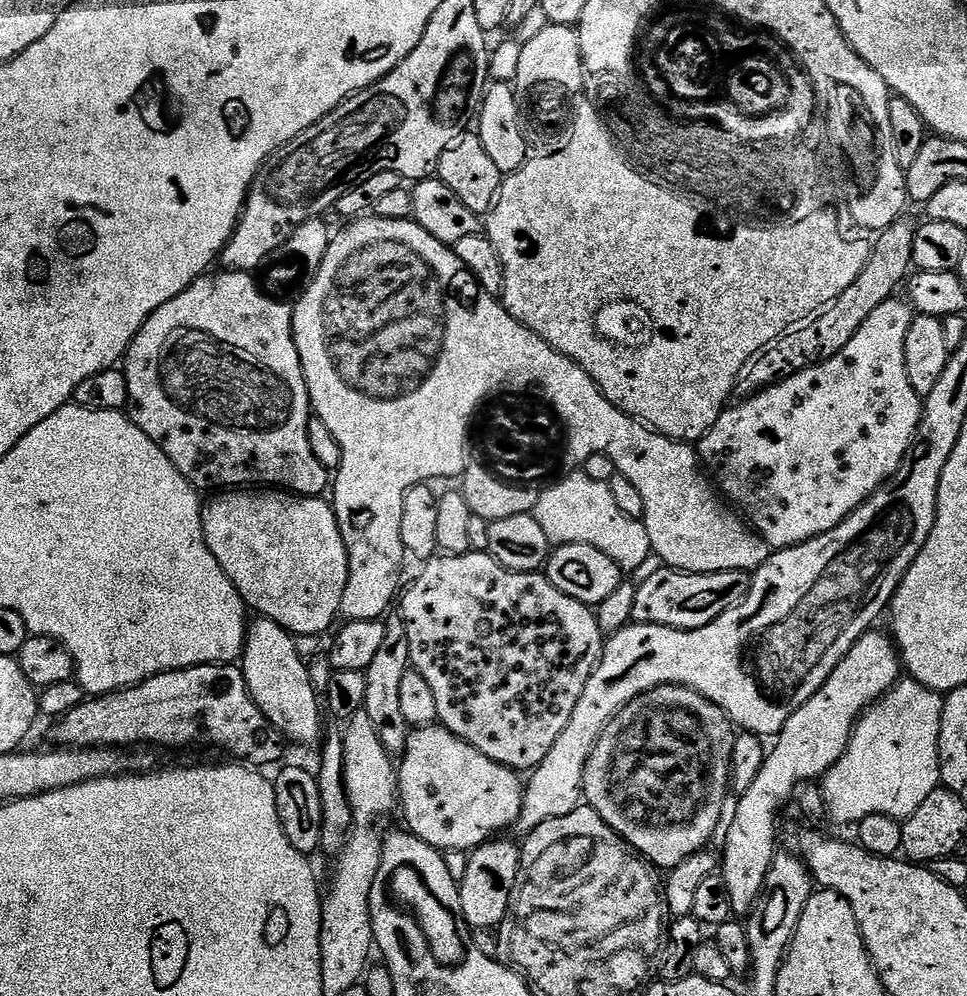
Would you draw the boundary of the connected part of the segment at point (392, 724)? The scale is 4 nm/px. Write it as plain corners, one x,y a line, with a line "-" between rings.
392,614
387,617
384,624
386,638
382,641
382,647
379,648
378,654
374,657
374,662
363,672
366,678
366,702
364,703
364,712
374,722
374,731
377,732
378,738
382,741
382,746
394,757
403,757
406,750
406,742
410,726
406,722
406,717
402,715
400,708
400,684
402,678
410,670
410,661
408,651
410,642
406,634
406,626
399,615

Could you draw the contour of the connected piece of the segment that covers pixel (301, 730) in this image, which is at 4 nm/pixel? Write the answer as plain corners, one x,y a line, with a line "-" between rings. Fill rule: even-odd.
263,618
253,619
248,625
248,634
244,642
244,651
242,653
242,667
246,686
250,690
250,698
266,714
266,718
273,724
285,741
296,744
315,744
319,745
322,740
324,724
320,721
320,712
322,716
322,700
318,695
318,689
312,684
310,674
308,673
309,665
306,660
299,656
296,649
296,639
292,633
287,632
278,622
266,620

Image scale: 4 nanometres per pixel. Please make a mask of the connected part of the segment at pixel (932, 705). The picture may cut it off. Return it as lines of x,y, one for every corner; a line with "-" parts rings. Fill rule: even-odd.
911,678
901,679
881,700
871,704
852,731
842,758
822,777
822,789
829,817
840,824
859,825
867,816
889,816
907,820
934,790
941,787
940,727
944,696

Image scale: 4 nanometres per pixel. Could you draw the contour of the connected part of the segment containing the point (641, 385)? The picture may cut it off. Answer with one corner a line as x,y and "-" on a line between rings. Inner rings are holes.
585,105
578,113
575,135
567,151
551,155
550,158
527,159
523,168
507,173
503,177
496,202
486,216
488,241
495,246
504,267
502,303
506,311
518,322
537,332
554,350
578,362
578,366
582,366
582,370
586,370
586,374
590,374
590,378
600,387
601,394
614,406
621,408
627,416
669,436
671,440
685,442
700,441
712,429
714,422
718,422
729,403
728,395
733,395
746,362
755,360
766,345
811,321
839,296
846,294
847,288
854,286
858,274
862,274
866,266
864,256
872,256
872,248
864,248
864,244
844,244
844,240
836,236
836,224
832,224
832,216
816,216
808,220
808,224
800,224
800,228
788,228
788,232
740,231
733,239
719,240
697,236
697,231
694,230
696,220
692,208
672,200
672,196
664,196
664,192
659,192
651,184
645,184
644,180
636,180
636,176
617,160
603,128
600,128
599,120
596,120
592,108
-
612,300
636,300
636,304
640,304
640,308
636,308
636,316
644,316
644,312
648,312
650,324
656,324
656,336
652,336
652,344
648,344
644,352
612,352
612,344
604,340
604,316
596,316
596,312
600,312
600,308
608,308

